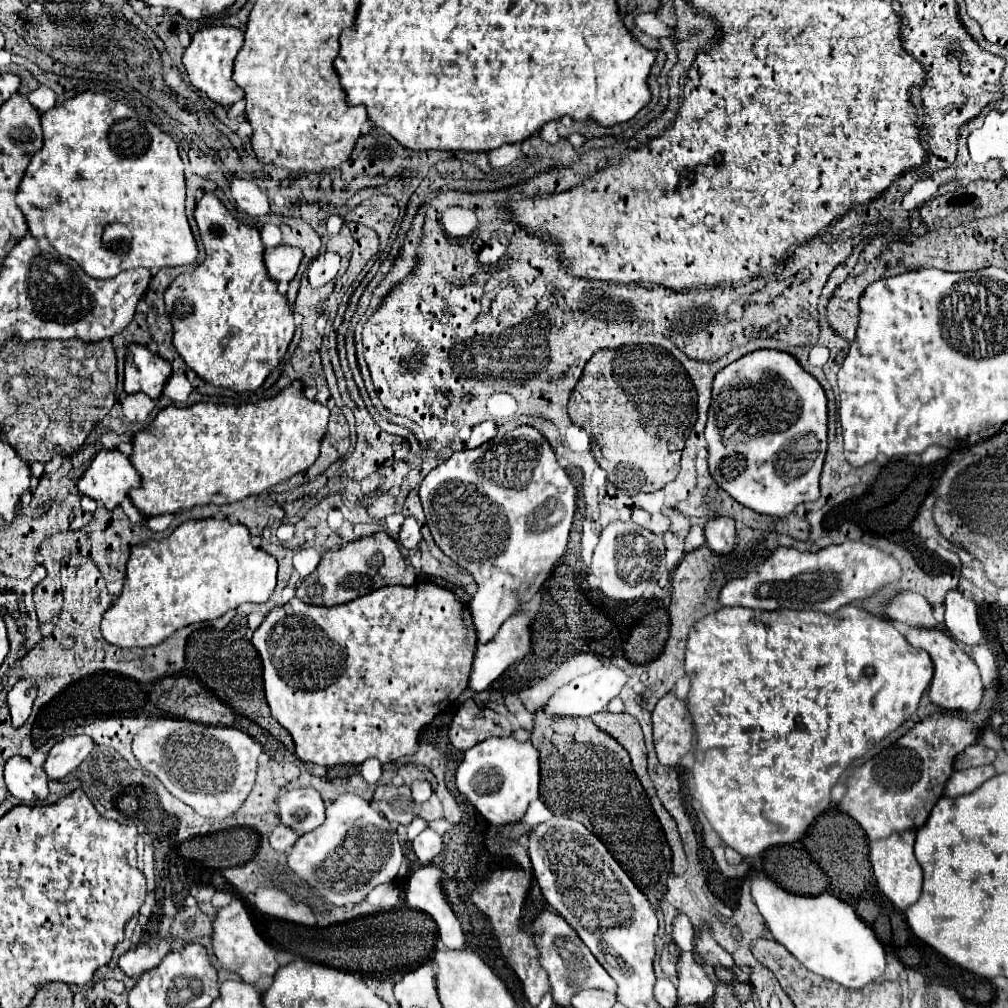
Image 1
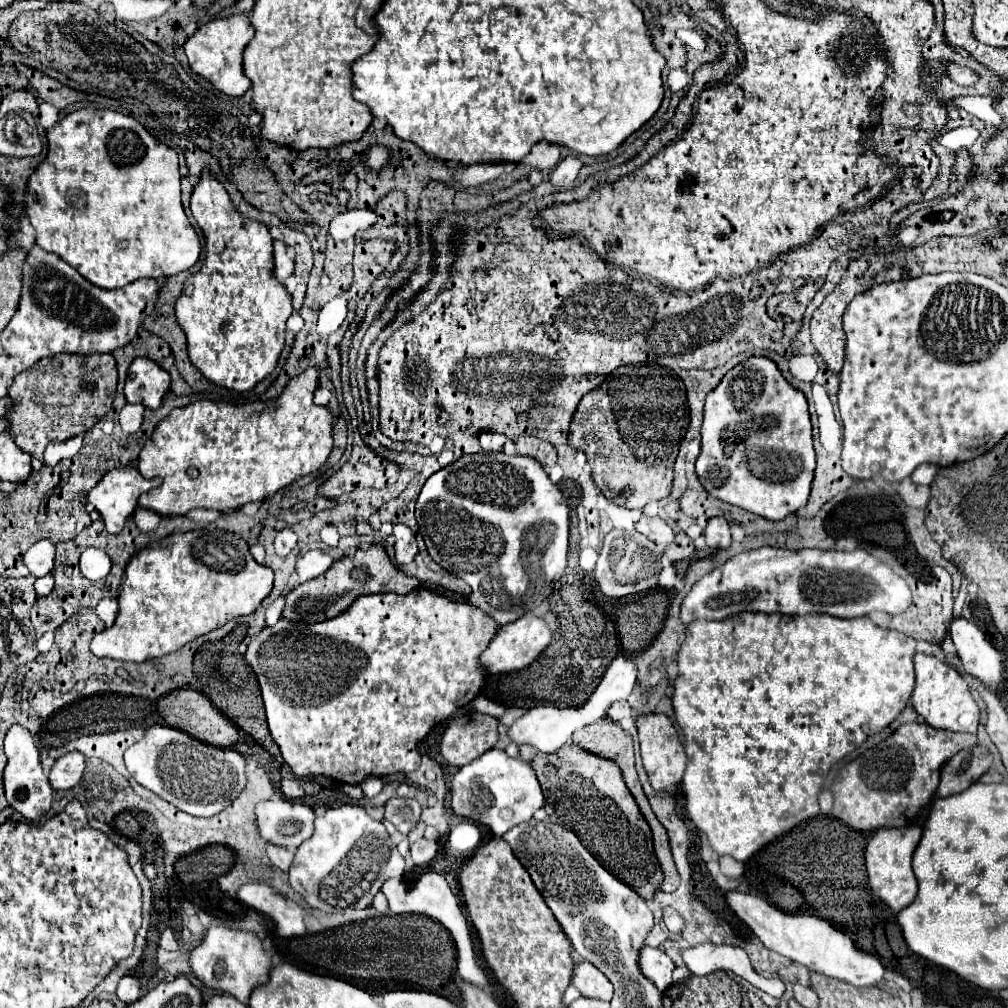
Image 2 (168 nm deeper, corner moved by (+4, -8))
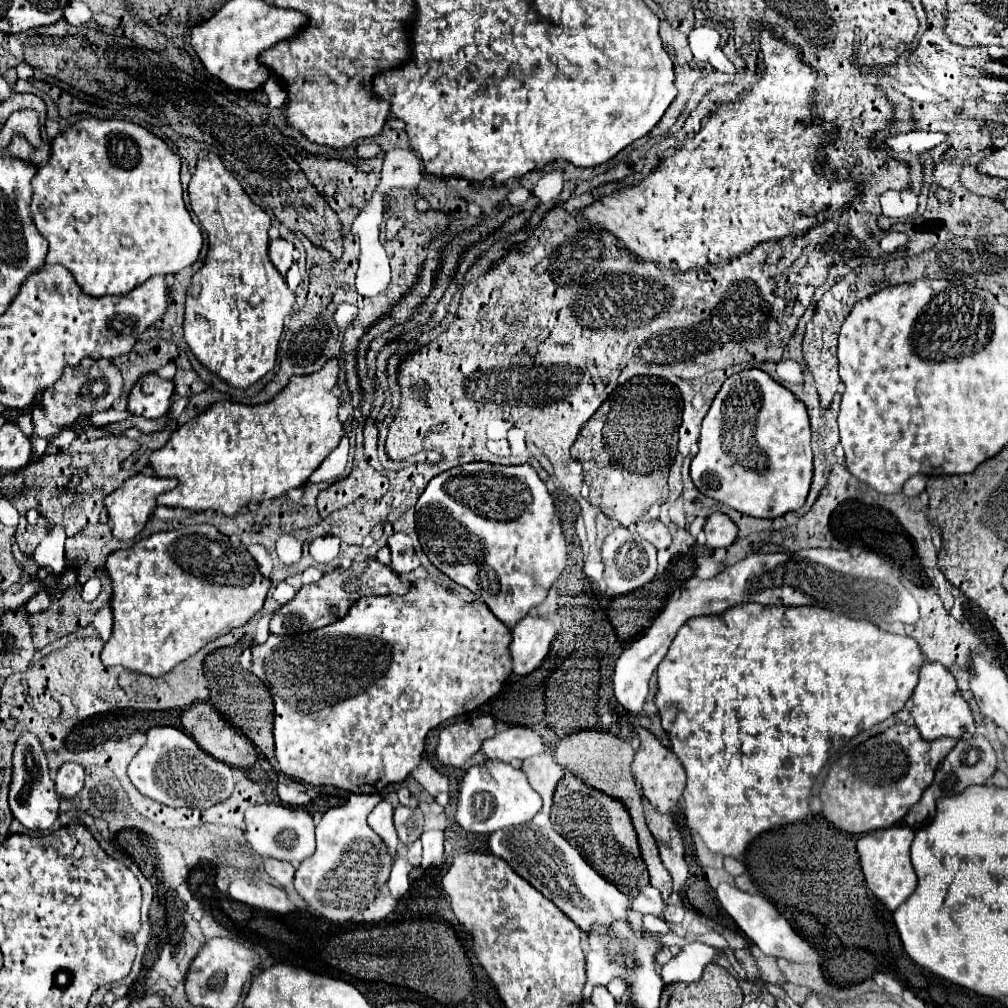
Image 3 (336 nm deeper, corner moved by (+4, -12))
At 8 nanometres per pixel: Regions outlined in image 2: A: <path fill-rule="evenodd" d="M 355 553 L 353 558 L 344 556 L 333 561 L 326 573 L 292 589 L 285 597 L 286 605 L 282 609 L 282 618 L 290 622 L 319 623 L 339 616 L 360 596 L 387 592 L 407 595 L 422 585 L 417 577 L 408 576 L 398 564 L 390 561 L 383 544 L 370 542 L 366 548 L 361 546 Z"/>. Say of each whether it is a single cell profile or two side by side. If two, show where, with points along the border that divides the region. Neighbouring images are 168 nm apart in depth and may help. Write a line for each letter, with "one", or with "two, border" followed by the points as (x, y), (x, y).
A: one

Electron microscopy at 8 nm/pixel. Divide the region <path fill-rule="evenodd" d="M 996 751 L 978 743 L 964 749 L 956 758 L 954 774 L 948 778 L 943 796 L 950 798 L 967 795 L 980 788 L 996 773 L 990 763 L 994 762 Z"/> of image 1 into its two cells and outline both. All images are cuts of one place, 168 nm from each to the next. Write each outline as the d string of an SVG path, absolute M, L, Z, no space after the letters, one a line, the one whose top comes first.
M978 743L972 744L967 749L964 749L963 753L958 755L955 761L954 770L960 771L969 769L969 767L990 765L990 763L994 762L995 757L995 750L988 749L988 747Z
M992 765L969 767L969 769L955 771L948 778L943 796L954 798L972 793L972 791L979 789L980 785L983 785L985 781L991 779L994 773L996 771L994 771Z

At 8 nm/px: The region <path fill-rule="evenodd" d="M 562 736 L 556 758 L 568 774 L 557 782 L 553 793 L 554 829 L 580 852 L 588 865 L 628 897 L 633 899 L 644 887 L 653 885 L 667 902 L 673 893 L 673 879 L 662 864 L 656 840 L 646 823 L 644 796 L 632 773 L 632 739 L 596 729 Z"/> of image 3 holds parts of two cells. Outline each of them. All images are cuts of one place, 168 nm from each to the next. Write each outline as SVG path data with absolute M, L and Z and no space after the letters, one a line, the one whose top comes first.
M584 729L576 731L572 735L562 736L563 738L557 744L556 750L558 764L562 765L566 772L582 779L585 785L592 786L612 797L616 797L616 799L620 799L627 805L634 824L634 830L638 835L642 857L649 871L650 885L653 885L655 889L659 889L663 900L667 902L668 897L671 897L673 893L673 879L669 870L662 864L656 840L646 823L643 805L644 796L641 794L632 773L635 757L635 751L630 744L632 739L621 738L605 731L596 731L596 729Z
M568 773L553 793L551 820L554 829L580 852L586 863L622 893L635 898L650 885L649 871L627 805Z

